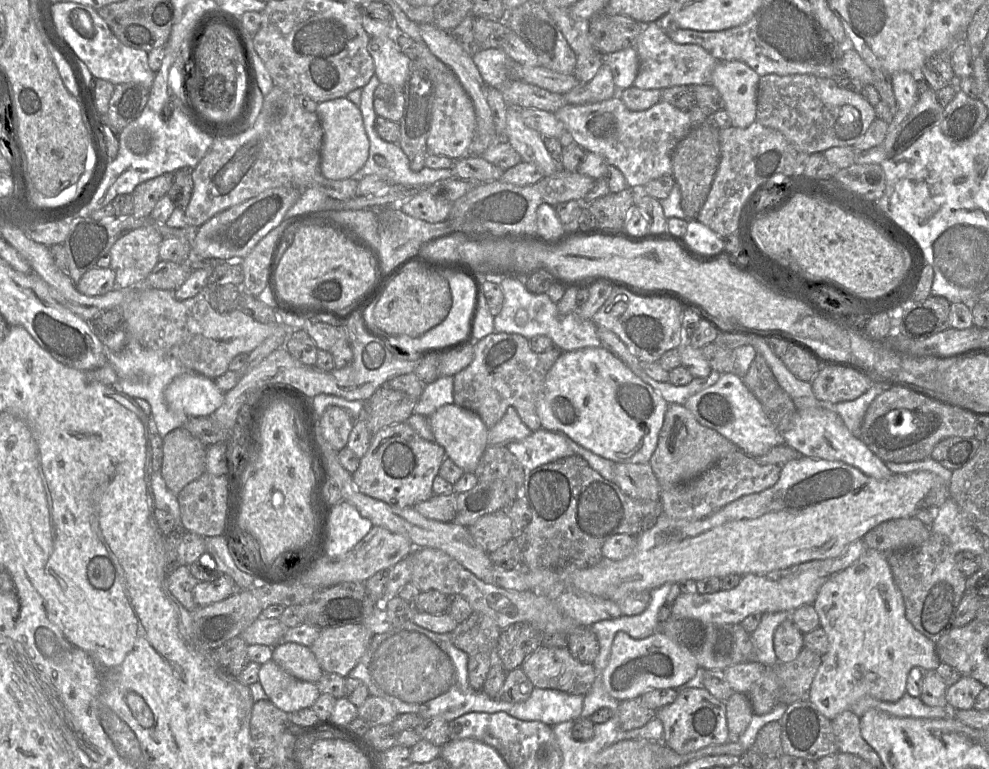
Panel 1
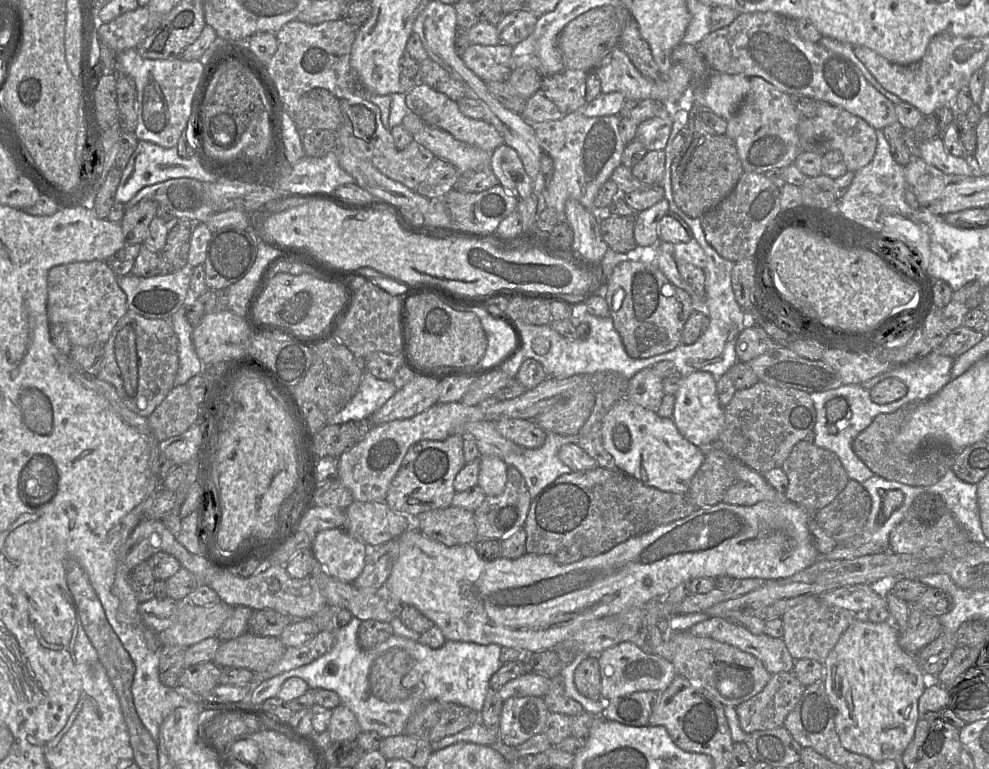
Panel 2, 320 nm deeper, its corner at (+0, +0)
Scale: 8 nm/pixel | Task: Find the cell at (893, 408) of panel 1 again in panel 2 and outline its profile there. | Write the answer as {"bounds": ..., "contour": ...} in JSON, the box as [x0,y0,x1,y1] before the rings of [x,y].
{"bounds":[852,405,958,486],"contour":[[[907,405],[892,413],[879,414],[866,429],[856,436],[852,447],[873,474],[912,486],[930,486],[951,468],[954,455],[958,451],[938,443],[926,443],[915,453],[900,452],[895,446],[895,436],[907,421],[908,415],[917,406]]]}

